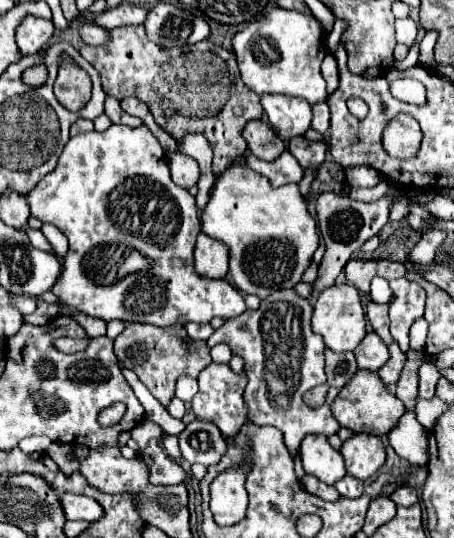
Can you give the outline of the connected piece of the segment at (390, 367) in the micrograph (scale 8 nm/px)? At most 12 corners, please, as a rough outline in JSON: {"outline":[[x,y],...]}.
{"outline":[[391,358],[381,370],[381,380],[389,386],[399,380],[405,358]]}

